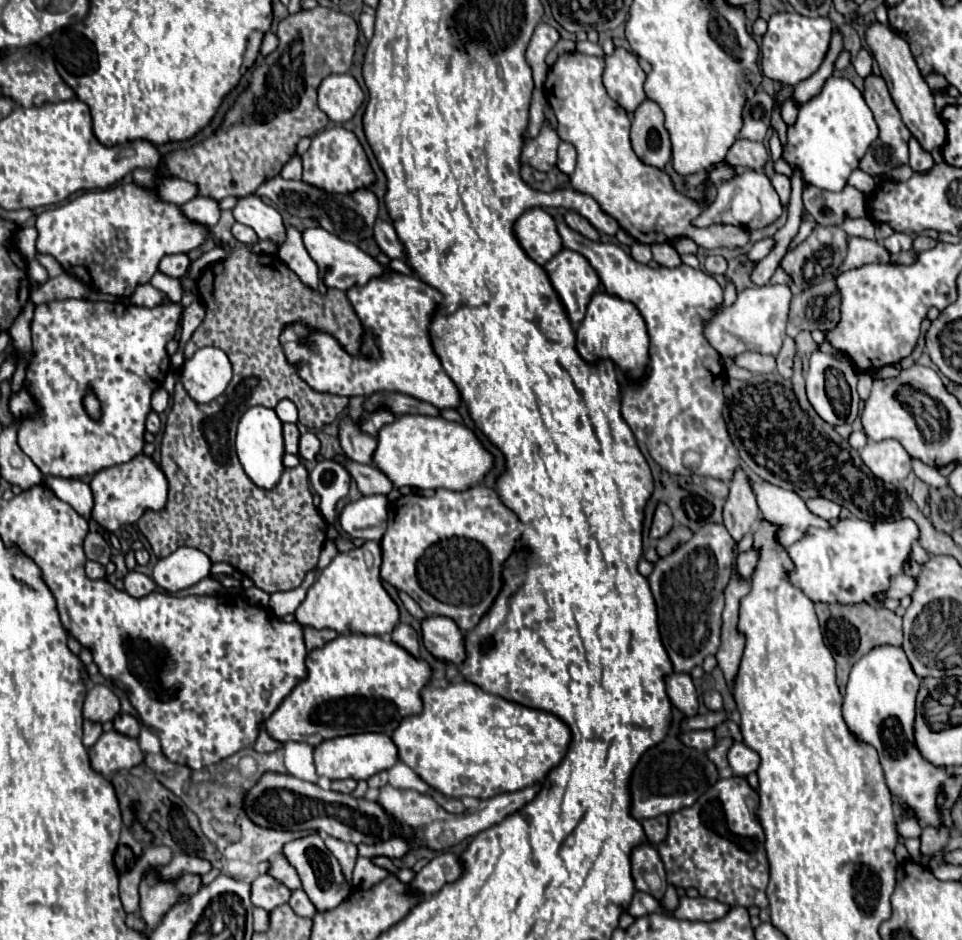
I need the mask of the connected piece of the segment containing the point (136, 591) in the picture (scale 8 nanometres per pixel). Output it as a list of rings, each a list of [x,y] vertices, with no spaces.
[[[130,571],[130,573],[126,573],[126,577],[124,577],[124,591],[126,591],[128,595],[132,595],[132,597],[144,597],[144,595],[152,593],[154,589],[156,589],[154,581],[152,581],[148,575],[144,575],[144,573]]]

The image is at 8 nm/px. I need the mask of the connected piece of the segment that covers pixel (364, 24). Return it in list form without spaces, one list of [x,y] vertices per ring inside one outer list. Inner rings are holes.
[[[364,5],[364,9],[362,9],[362,15],[360,15],[360,27],[362,27],[362,31],[364,31],[364,35],[366,35],[366,39],[370,39],[372,37],[372,31],[374,31],[374,9],[372,7],[368,7],[368,5]]]

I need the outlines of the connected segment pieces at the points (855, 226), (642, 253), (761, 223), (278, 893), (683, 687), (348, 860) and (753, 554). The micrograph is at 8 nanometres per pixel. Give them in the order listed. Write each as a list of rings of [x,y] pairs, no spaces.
[[[844,219],[842,229],[848,235],[864,237],[864,239],[876,239],[874,237],[874,223],[870,219]]]
[[[634,242],[630,247],[630,255],[635,261],[642,264],[648,264],[653,258],[650,246],[638,242]]]
[[[748,169],[740,175],[734,175],[730,181],[722,181],[714,203],[708,207],[706,213],[702,213],[694,221],[694,225],[708,227],[712,223],[728,223],[728,225],[744,225],[754,231],[772,225],[780,215],[782,215],[782,205],[770,179],[764,173]]]
[[[260,875],[252,883],[252,903],[256,907],[262,907],[264,911],[272,911],[278,905],[288,903],[288,899],[290,899],[290,889],[272,879],[270,875]]]
[[[680,673],[668,675],[666,677],[666,693],[668,693],[672,705],[684,717],[694,717],[698,713],[698,695],[696,695],[690,675],[680,675]]]
[[[324,839],[324,845],[340,861],[340,865],[346,873],[346,879],[352,881],[352,869],[354,869],[356,857],[358,857],[356,845],[350,845],[350,843],[344,843],[344,841],[338,841],[338,839]]]
[[[754,547],[750,551],[746,551],[746,553],[740,553],[740,557],[738,557],[740,575],[750,577],[754,573],[754,569],[756,569],[756,563],[758,563],[758,551]]]

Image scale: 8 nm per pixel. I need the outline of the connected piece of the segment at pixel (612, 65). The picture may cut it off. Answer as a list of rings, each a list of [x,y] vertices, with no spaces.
[[[616,47],[612,55],[606,55],[606,71],[604,71],[604,87],[608,95],[618,101],[628,113],[646,99],[644,93],[644,79],[646,73],[642,71],[636,53]]]

